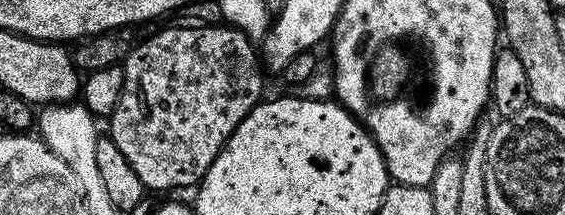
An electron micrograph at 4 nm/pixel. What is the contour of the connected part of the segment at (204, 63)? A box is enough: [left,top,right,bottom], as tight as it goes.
[107,25,263,192]

